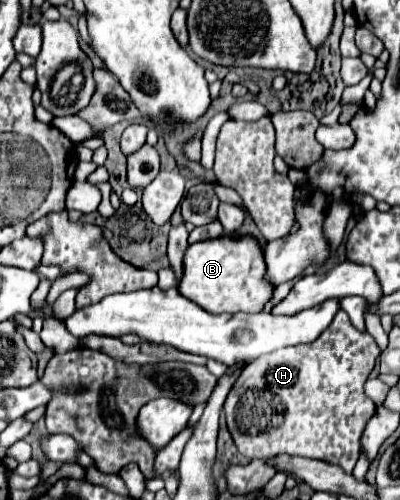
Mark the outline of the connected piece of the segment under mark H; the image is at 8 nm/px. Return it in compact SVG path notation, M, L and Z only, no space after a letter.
M338 309L330 327L316 341L290 349L278 349L248 363L246 369L242 369L242 375L234 381L224 403L228 429L238 451L248 459L262 461L284 453L302 455L340 465L346 473L352 473L358 459L358 439L376 411L374 401L364 393L364 383L372 373L378 355L380 347L372 335L358 331L350 323L346 311Z

